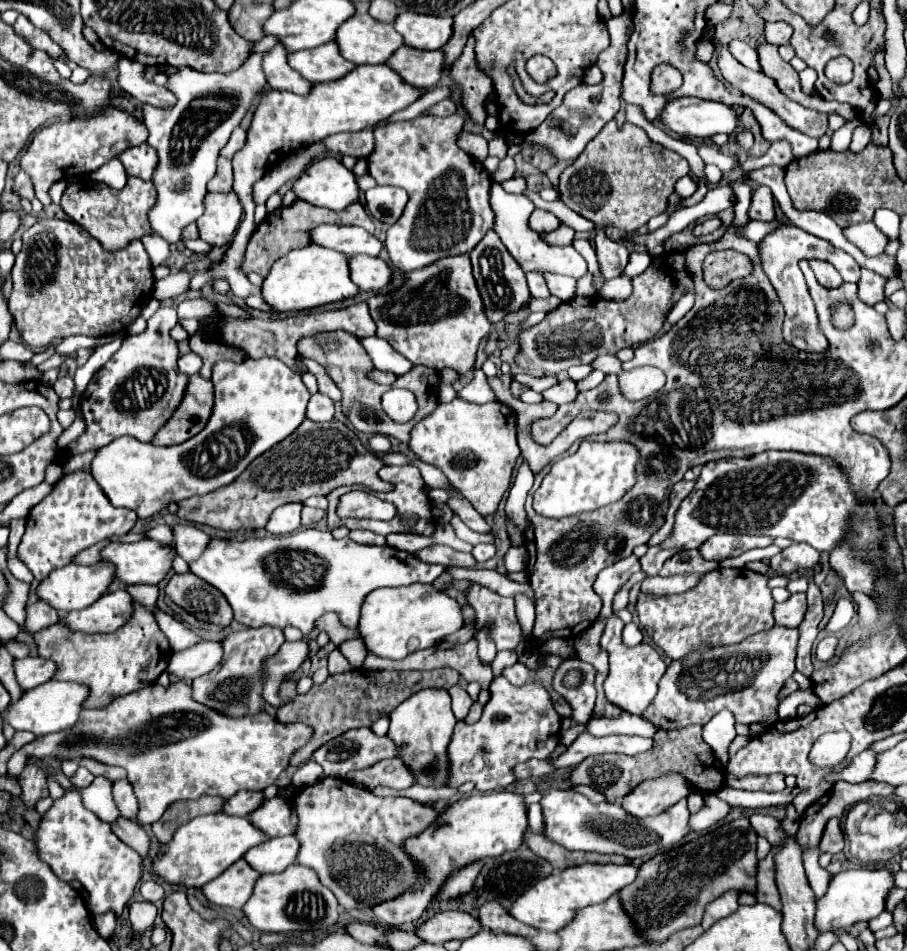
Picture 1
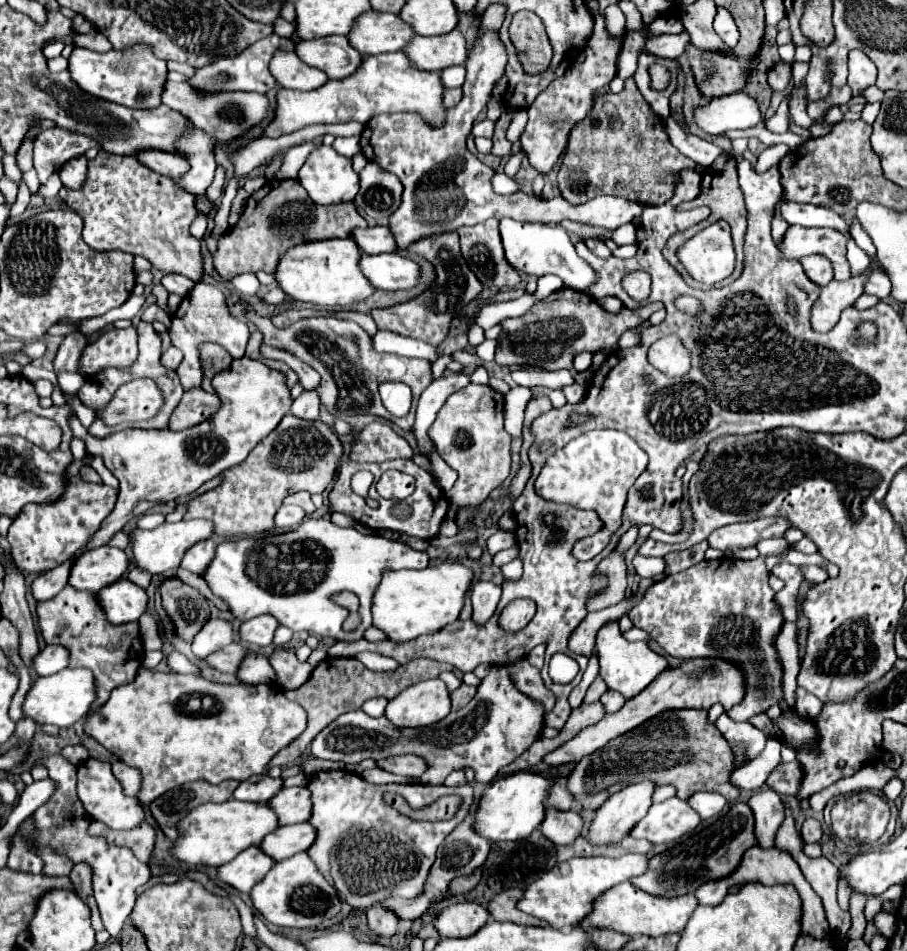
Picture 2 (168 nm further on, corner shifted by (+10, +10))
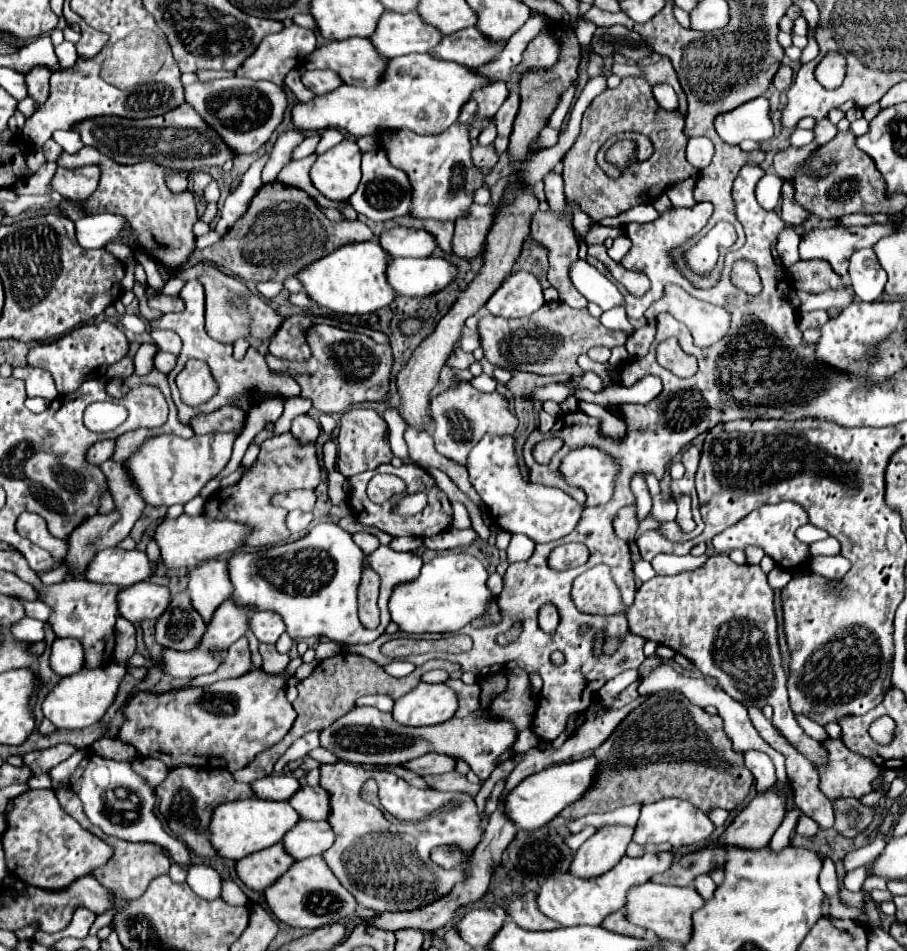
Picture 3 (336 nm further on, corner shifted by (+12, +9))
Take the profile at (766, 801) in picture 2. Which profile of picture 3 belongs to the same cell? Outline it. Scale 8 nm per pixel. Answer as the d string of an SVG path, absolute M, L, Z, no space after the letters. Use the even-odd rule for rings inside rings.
M748 751L748 755L744 755L744 763L756 779L756 791L758 793L768 793L776 783L774 765L768 759L768 755L764 755L760 751Z

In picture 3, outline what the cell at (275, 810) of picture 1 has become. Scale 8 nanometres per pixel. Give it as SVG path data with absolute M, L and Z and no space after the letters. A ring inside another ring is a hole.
M300 787L288 803L296 809L300 819L322 821L328 817L328 793L322 787Z

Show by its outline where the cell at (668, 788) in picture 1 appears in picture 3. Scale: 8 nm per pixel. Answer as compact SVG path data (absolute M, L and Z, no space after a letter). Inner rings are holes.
M626 825L598 827L598 831L576 851L570 873L590 879L610 871L624 857L632 833L634 829Z

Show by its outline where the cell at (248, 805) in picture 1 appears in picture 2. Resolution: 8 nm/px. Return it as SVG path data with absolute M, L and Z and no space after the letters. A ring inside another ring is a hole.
M260 774L244 780L234 790L234 798L244 802L268 802L276 792L282 790L282 786L282 778L270 778L268 774Z

